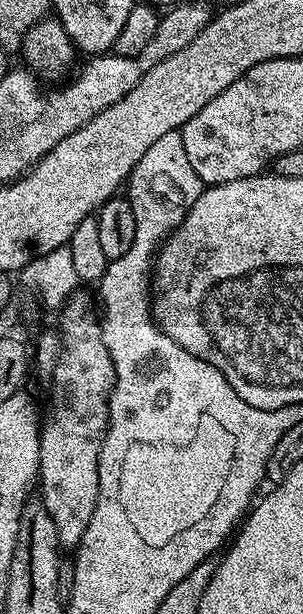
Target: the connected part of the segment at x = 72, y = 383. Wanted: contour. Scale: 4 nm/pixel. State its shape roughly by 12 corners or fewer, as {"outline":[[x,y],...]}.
{"outline":[[87,290],[59,308],[64,398],[38,499],[61,548],[94,517],[114,363]]}

